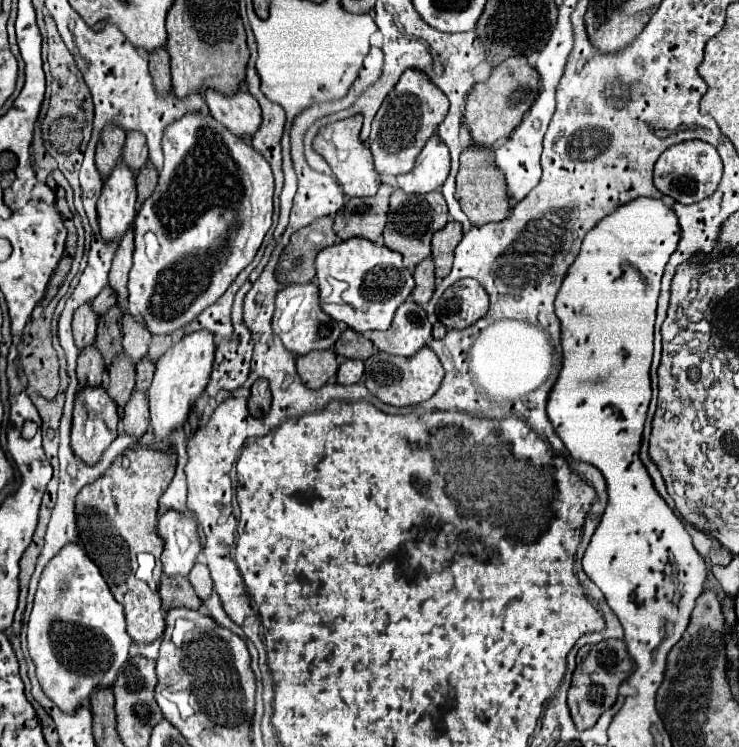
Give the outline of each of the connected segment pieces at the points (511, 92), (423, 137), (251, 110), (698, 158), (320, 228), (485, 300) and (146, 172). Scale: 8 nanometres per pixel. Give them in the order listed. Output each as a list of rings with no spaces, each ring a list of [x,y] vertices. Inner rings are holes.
[[[511,57],[497,65],[491,71],[491,77],[483,83],[477,83],[467,97],[465,123],[471,131],[473,143],[493,149],[493,145],[509,137],[533,105],[535,93],[539,93],[539,73],[527,63],[525,57]]]
[[[407,69],[393,91],[385,97],[377,111],[369,135],[369,149],[375,157],[375,171],[379,175],[409,173],[427,139],[437,131],[439,123],[449,111],[449,99],[433,85],[433,81],[419,69]]]
[[[241,87],[231,95],[207,89],[205,101],[211,109],[211,115],[237,137],[253,137],[255,129],[259,129],[261,109],[257,99],[247,89]]]
[[[685,141],[665,149],[665,153],[657,159],[653,183],[663,195],[669,195],[677,203],[687,205],[709,197],[721,181],[721,171],[723,171],[723,163],[713,145],[701,143],[701,141]]]
[[[319,217],[311,225],[295,231],[289,245],[283,249],[275,277],[285,287],[291,283],[309,283],[315,277],[315,255],[319,249],[335,245],[333,219]],[[281,265],[281,267],[279,267]]]
[[[461,279],[451,285],[437,303],[437,317],[447,329],[465,329],[489,309],[489,295],[475,279]]]
[[[147,161],[145,165],[143,165],[143,169],[139,169],[139,173],[137,173],[137,191],[139,191],[139,203],[143,203],[151,193],[153,193],[153,189],[155,189],[155,185],[157,185],[157,169],[155,169],[155,165],[151,163],[151,161]]]

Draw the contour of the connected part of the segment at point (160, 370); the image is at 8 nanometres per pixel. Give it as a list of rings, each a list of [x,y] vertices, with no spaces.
[[[195,331],[173,343],[173,347],[157,361],[155,377],[147,391],[155,441],[165,441],[179,425],[187,423],[189,409],[193,407],[193,403],[199,399],[199,395],[209,383],[213,355],[215,355],[213,335],[209,331]]]

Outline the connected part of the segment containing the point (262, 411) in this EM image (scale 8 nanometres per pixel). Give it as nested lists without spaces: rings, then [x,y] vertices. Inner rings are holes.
[[[257,379],[251,387],[251,397],[249,397],[249,413],[253,417],[265,417],[271,407],[271,389],[265,379]]]

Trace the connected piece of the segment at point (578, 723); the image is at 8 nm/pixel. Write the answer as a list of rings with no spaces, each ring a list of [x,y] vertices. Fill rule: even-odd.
[[[607,639],[597,645],[583,645],[577,653],[577,669],[573,673],[573,681],[569,687],[567,705],[573,717],[573,723],[579,731],[585,731],[597,723],[597,719],[615,705],[617,689],[627,679],[627,673],[617,671],[617,665],[627,659],[625,641],[621,639]]]

